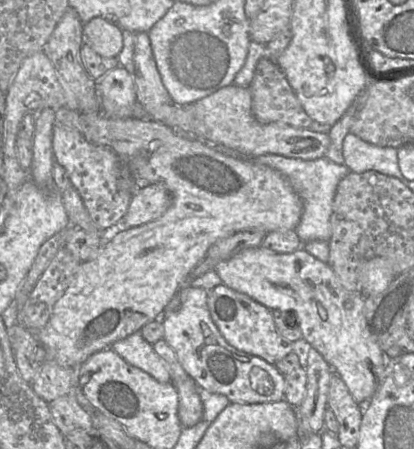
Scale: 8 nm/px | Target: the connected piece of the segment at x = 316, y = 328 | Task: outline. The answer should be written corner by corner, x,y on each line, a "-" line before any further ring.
261,246
244,249
220,262
214,269
227,287
244,293
270,310
294,313
302,338
314,347
344,381
354,400
365,406
383,379
387,358
370,332
365,314
365,298
358,291
345,289
332,268
303,248
292,253
277,253

